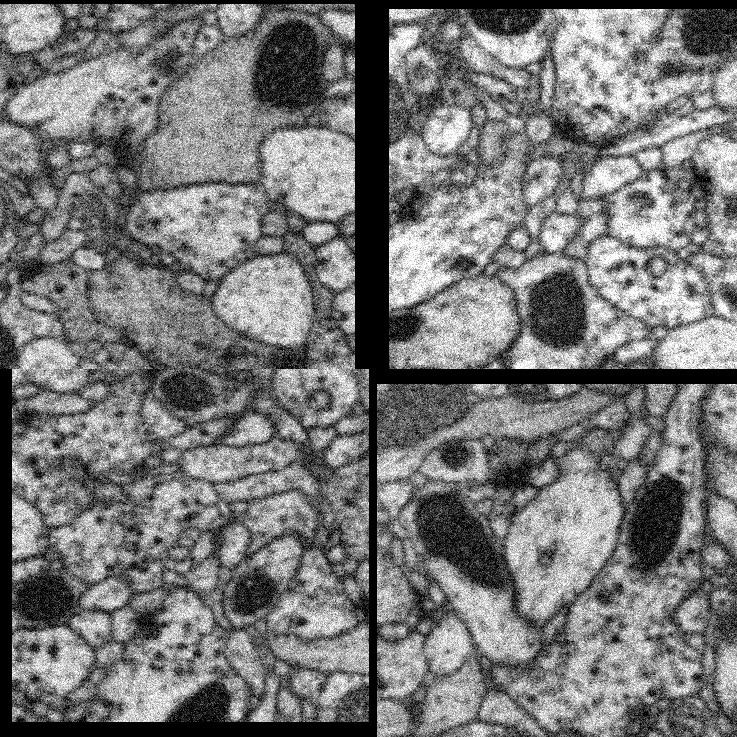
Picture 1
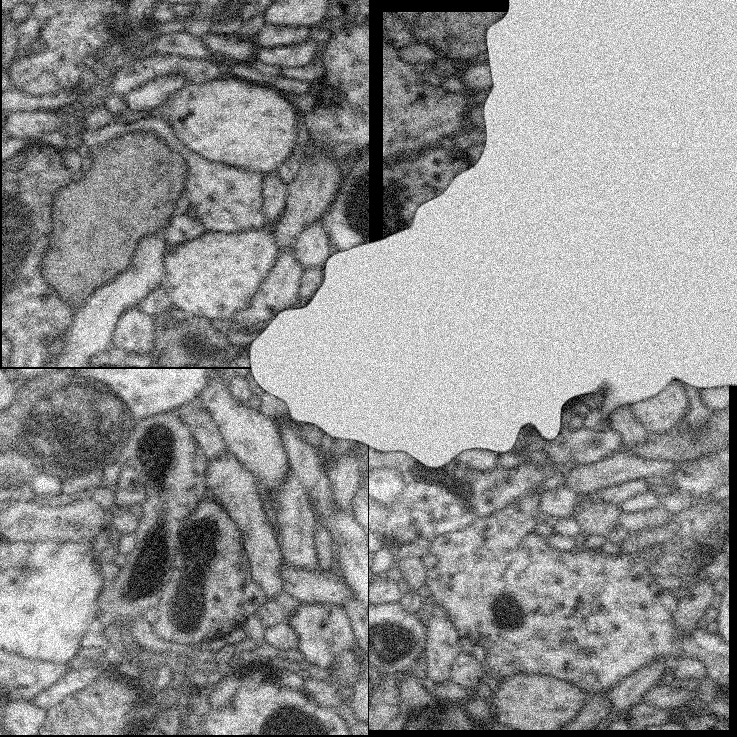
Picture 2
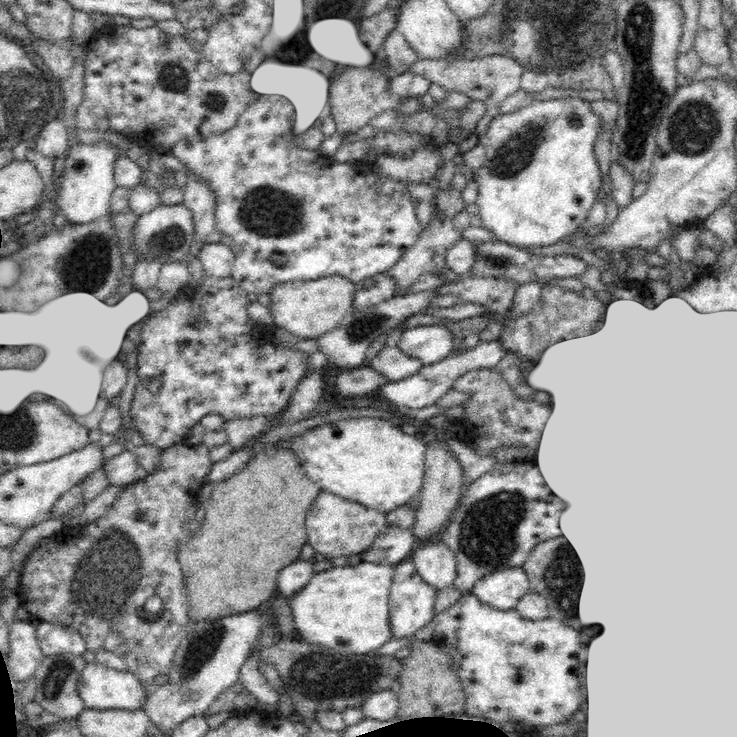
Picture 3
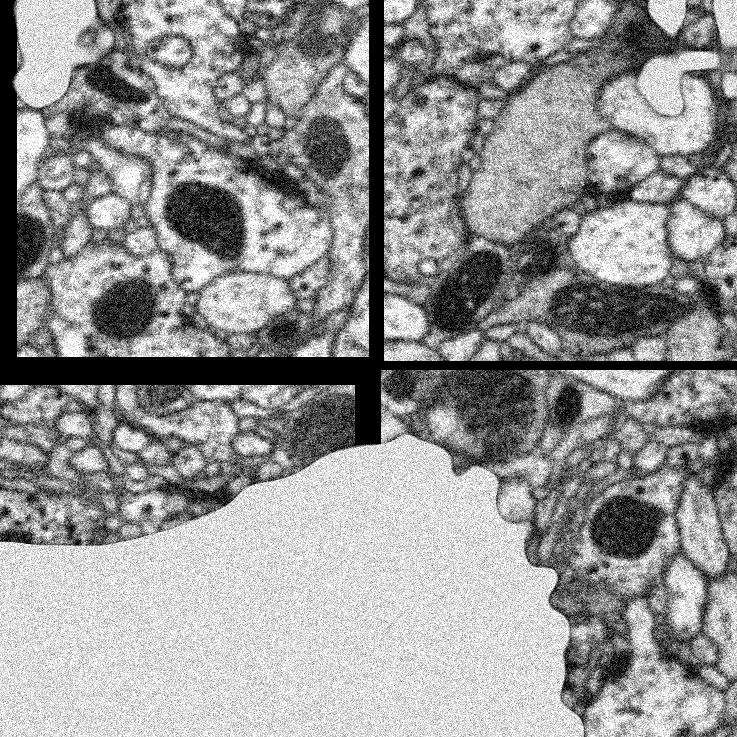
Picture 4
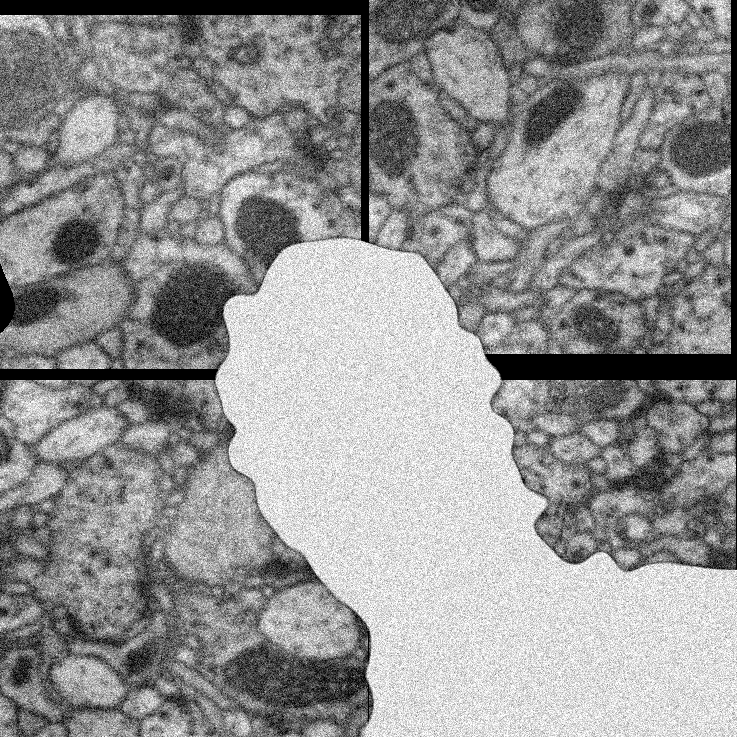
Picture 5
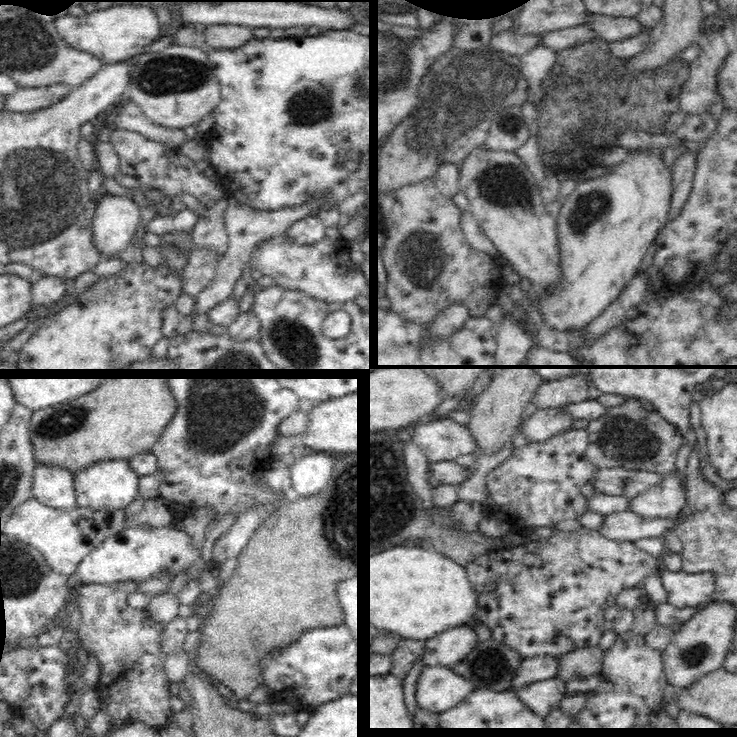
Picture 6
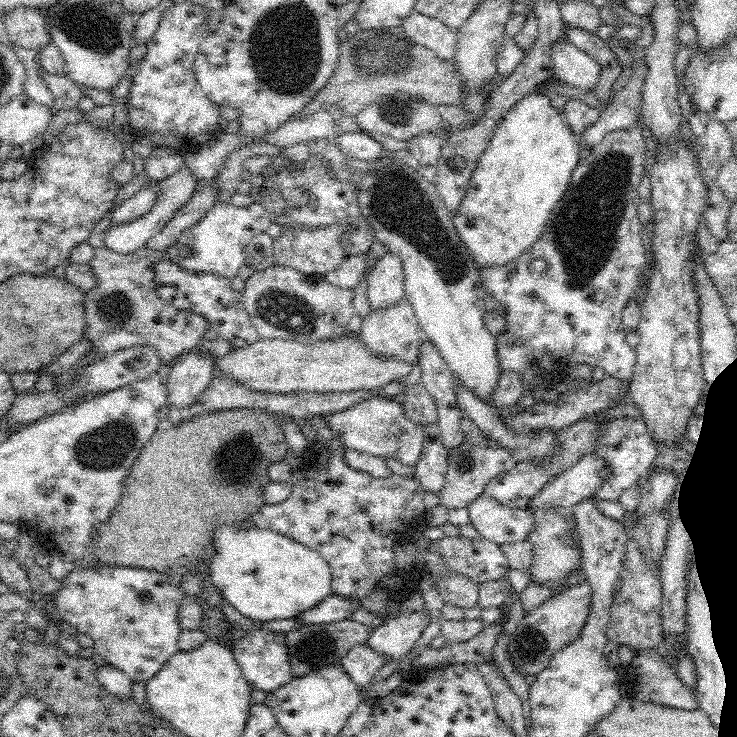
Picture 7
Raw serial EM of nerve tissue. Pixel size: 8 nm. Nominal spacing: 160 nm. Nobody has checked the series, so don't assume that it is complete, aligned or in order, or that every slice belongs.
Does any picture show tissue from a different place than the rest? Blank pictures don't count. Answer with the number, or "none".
none

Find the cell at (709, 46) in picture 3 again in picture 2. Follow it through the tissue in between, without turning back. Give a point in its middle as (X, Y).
(206, 432)

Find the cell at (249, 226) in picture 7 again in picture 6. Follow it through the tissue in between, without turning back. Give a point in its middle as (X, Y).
(324, 270)

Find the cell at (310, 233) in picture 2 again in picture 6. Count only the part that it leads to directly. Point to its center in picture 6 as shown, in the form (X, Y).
(447, 649)

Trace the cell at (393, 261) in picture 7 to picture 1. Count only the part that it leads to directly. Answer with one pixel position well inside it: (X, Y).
(450, 646)

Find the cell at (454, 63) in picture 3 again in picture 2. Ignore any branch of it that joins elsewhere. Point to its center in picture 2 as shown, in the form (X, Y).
(616, 470)

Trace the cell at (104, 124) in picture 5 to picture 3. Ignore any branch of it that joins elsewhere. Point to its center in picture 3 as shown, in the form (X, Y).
(89, 182)

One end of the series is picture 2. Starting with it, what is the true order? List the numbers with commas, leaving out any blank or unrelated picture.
2, 3, 4, 5, 6, 1, 7

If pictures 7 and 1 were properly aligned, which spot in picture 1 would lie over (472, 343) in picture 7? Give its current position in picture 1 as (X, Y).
(545, 681)

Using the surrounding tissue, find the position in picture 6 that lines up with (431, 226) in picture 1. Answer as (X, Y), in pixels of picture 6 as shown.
(111, 301)

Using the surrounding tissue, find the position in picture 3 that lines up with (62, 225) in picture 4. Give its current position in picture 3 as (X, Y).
(143, 233)

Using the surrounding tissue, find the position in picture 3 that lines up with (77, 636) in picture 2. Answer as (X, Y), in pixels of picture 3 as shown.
(560, 229)

